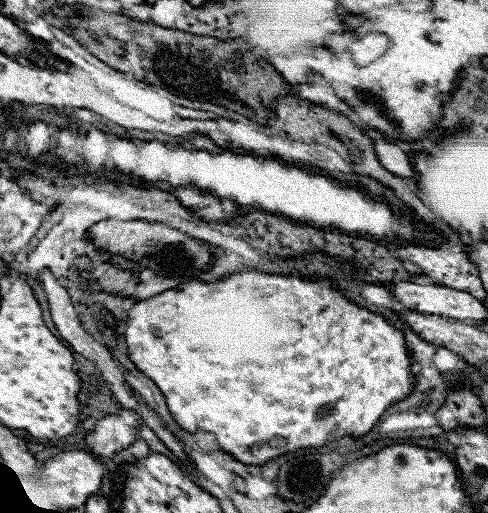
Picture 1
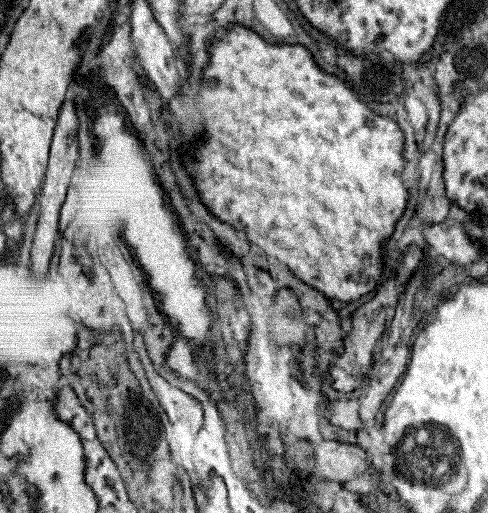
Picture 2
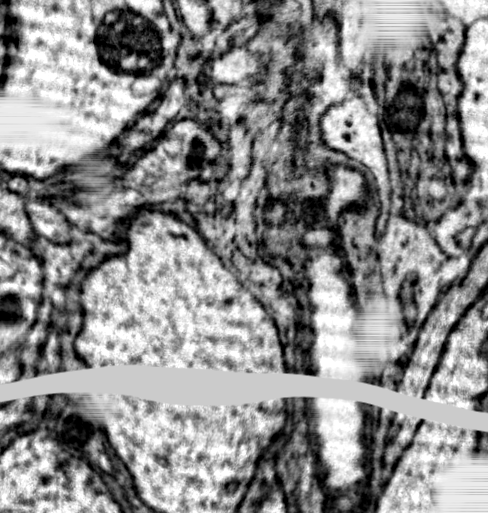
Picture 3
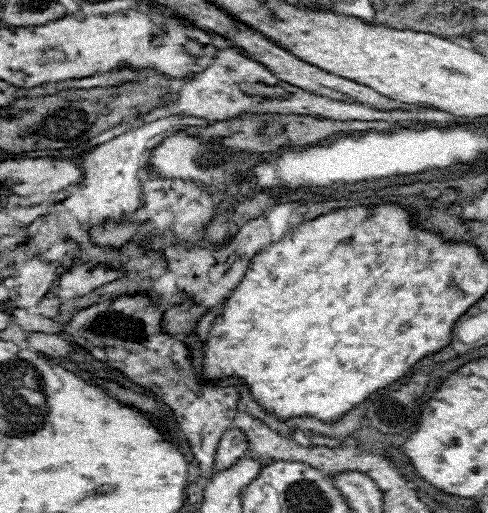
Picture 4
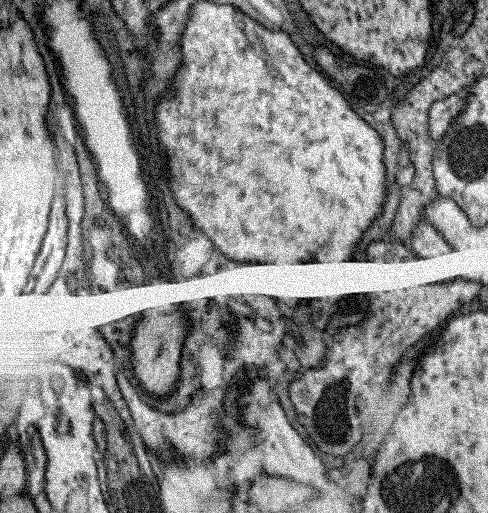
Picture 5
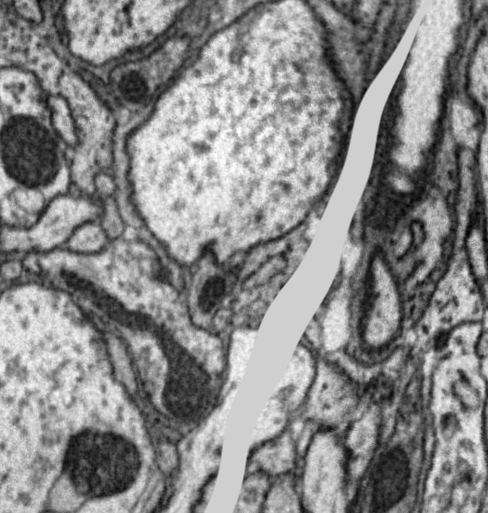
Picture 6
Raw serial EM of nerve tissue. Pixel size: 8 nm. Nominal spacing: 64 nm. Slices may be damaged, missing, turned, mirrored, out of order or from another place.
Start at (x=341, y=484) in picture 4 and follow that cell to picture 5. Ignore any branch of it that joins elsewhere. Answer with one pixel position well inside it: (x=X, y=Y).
(x=445, y=110)

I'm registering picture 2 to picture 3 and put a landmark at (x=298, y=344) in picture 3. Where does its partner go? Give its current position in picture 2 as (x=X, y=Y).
(x=176, y=196)

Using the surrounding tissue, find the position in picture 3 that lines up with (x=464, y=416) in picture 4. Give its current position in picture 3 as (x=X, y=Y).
(x=70, y=497)

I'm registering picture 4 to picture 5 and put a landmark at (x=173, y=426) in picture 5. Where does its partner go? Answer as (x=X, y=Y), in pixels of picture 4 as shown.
(x=134, y=169)

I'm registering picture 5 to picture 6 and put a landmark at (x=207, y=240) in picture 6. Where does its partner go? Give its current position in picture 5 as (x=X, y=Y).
(x=304, y=239)

